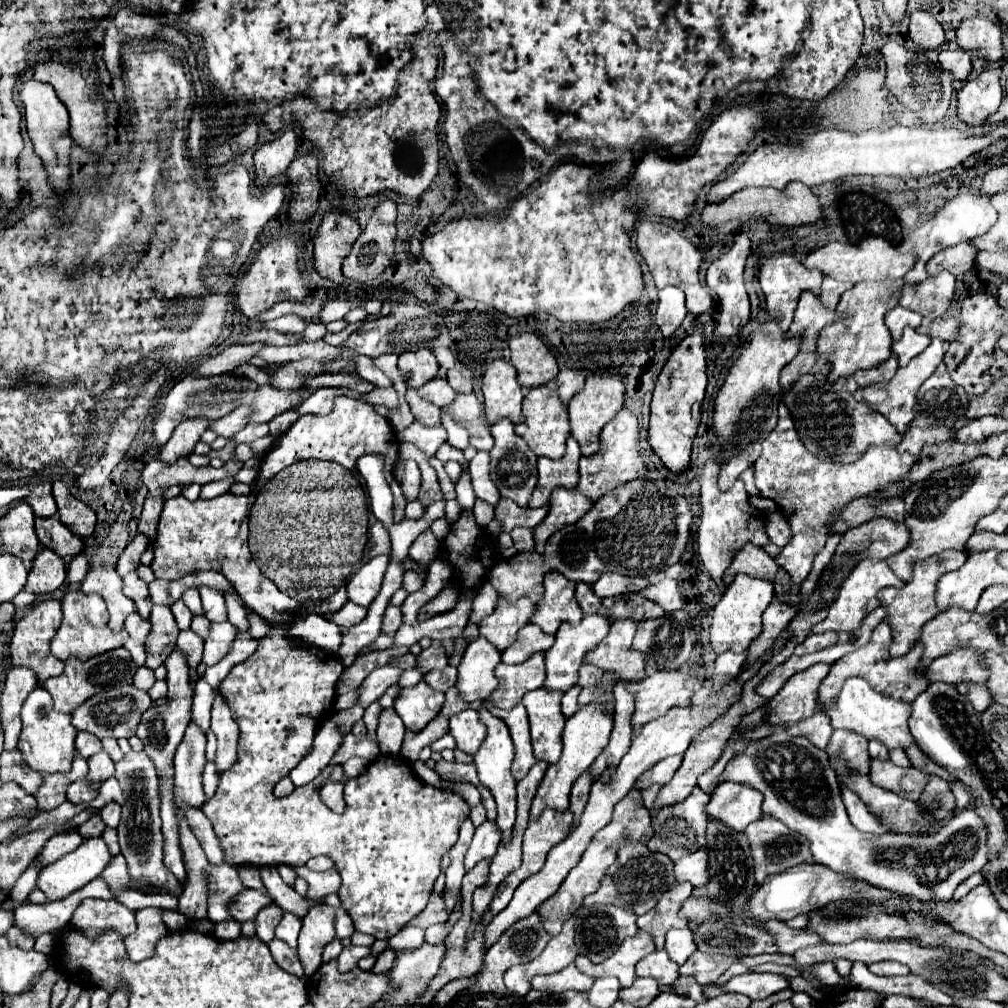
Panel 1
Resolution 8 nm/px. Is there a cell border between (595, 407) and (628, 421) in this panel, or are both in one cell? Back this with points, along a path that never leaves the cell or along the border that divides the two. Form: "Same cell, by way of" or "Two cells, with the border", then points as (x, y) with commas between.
Two cells, with the border (583, 455), (591, 456), (599, 450), (599, 435), (602, 428), (611, 419), (614, 419), (616, 414), (623, 408)

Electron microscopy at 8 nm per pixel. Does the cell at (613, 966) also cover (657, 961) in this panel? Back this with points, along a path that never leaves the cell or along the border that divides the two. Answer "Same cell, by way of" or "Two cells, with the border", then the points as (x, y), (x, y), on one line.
Two cells, with the border (637, 977), (635, 973), (636, 964), (640, 960), (642, 960), (644, 956), (647, 956), (648, 954), (655, 952), (657, 949)

